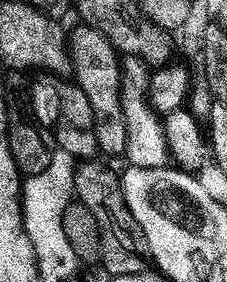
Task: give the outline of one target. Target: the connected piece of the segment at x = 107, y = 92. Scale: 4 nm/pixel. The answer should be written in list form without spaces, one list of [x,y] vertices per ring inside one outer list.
[[[79,26],[79,29],[69,36],[69,51],[74,81],[85,94],[85,98],[89,98],[89,106],[93,106],[99,152],[102,155],[122,157],[127,150],[127,135],[121,83],[119,84],[120,53],[116,52],[115,47],[97,29],[90,26]]]

